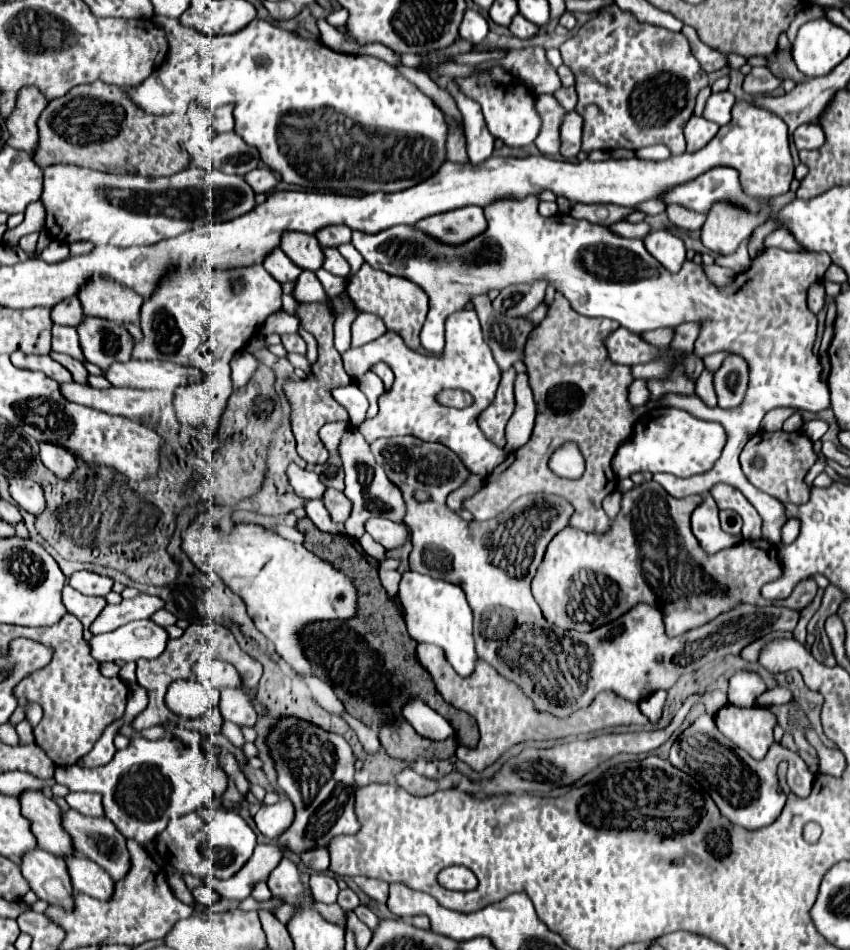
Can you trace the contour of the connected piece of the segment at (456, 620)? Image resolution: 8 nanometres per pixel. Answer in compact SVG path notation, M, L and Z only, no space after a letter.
M406 571L402 573L398 597L406 609L406 625L410 637L414 637L418 643L432 643L442 647L454 671L462 677L468 677L474 671L478 655L474 651L472 637L472 609L462 589L444 579L432 579L430 575Z

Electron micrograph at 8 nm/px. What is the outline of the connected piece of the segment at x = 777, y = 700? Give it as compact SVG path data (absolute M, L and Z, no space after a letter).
M774 687L774 689L770 689L770 691L764 691L764 693L758 697L758 705L760 705L760 707L782 705L782 703L788 703L788 701L792 701L790 691L788 691L788 689L782 689L782 687Z

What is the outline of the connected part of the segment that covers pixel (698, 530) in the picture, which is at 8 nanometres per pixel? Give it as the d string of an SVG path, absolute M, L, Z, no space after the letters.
M706 495L704 501L694 509L690 527L692 527L692 533L698 539L700 547L706 549L708 555L714 555L714 553L728 549L742 541L742 537L730 537L728 533L724 533L720 529L718 507L710 495Z

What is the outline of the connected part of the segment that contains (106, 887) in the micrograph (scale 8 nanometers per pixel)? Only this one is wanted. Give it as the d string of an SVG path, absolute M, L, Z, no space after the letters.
M66 855L66 865L68 865L68 875L72 879L74 891L86 893L96 899L106 899L114 891L114 881L112 877L94 861L82 855Z

